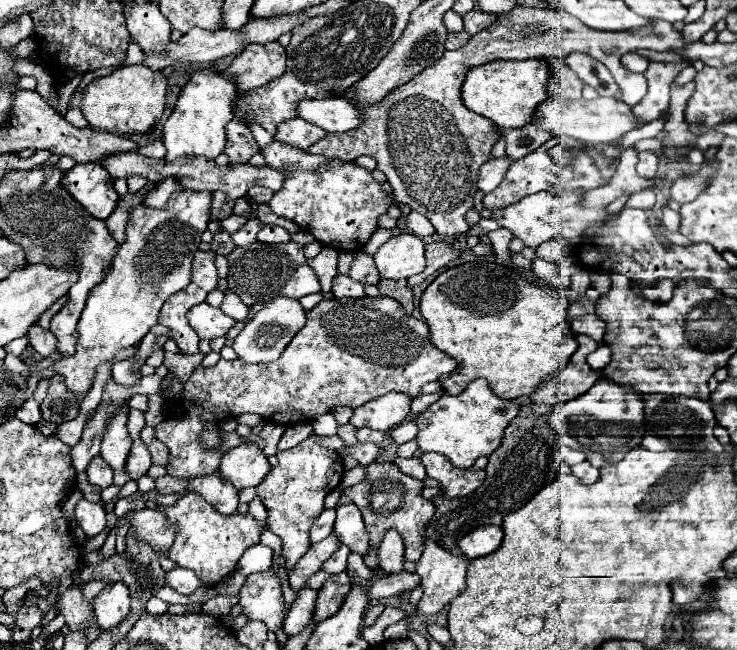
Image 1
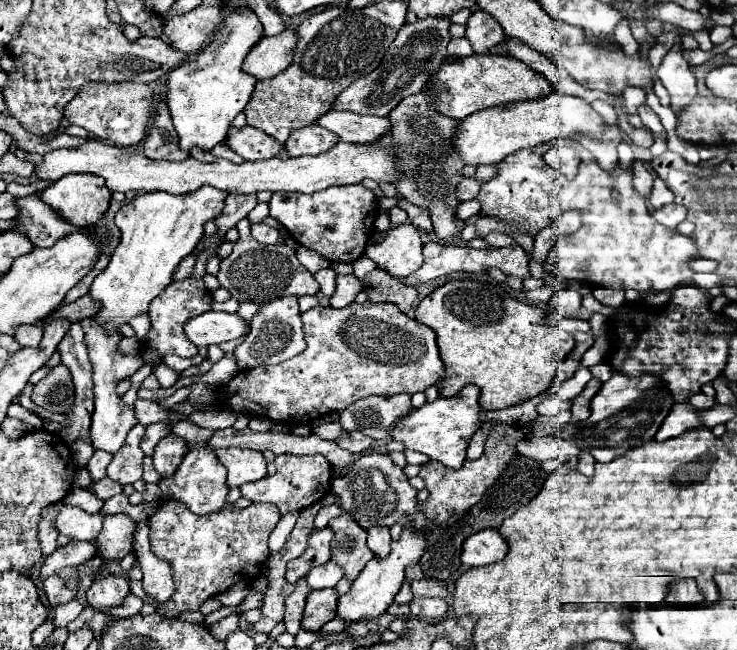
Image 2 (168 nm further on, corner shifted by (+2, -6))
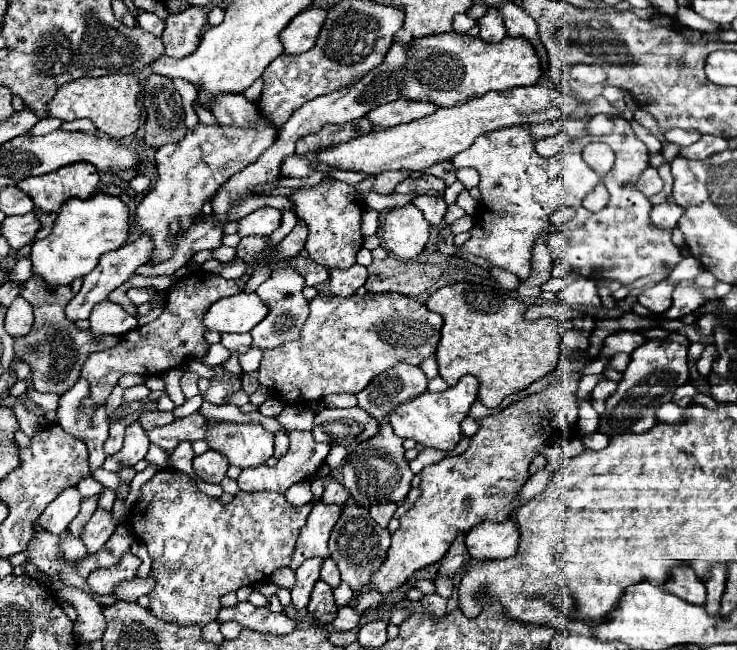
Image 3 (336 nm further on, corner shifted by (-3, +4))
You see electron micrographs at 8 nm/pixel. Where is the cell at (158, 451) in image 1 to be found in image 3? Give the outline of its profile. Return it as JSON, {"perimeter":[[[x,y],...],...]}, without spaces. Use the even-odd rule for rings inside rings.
{"perimeter":[[[142,412],[138,422],[142,424],[144,430],[152,430],[156,426],[166,426],[174,422],[174,414],[172,412]]]}

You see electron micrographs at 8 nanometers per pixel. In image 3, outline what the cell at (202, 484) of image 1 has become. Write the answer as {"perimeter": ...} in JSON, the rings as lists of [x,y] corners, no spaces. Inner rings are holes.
{"perimeter":[[[208,450],[206,454],[194,458],[196,476],[202,478],[204,482],[210,482],[210,484],[220,484],[222,478],[226,476],[228,466],[230,466],[228,460],[216,450]]]}

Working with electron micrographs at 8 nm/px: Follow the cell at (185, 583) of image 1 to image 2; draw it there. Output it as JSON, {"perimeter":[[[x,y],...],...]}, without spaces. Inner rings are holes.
{"perimeter":[[[141,520],[135,532],[135,554],[143,572],[143,588],[157,602],[167,602],[175,592],[175,580],[167,562],[159,560],[149,548],[149,522]]]}

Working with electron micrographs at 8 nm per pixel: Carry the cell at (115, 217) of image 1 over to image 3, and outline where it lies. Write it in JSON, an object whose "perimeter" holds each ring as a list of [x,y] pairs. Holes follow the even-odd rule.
{"perimeter":[[[32,276],[28,282],[20,286],[20,294],[32,304],[34,308],[34,326],[26,336],[14,338],[14,352],[20,356],[20,360],[28,362],[32,368],[32,384],[38,392],[54,392],[64,394],[70,390],[78,376],[80,368],[86,362],[86,358],[96,352],[110,348],[118,342],[116,336],[102,336],[96,340],[90,330],[76,328],[74,322],[70,322],[64,314],[66,304],[72,300],[72,290],[68,286],[60,288],[48,288],[46,282],[40,276]]]}

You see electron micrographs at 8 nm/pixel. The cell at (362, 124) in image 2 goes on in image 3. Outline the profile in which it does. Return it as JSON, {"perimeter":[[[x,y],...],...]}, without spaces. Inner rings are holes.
{"perimeter":[[[400,98],[380,108],[374,108],[372,112],[368,112],[368,118],[372,118],[372,124],[376,124],[376,128],[390,128],[390,126],[398,126],[398,124],[406,124],[406,122],[430,116],[438,108],[440,106],[432,102],[412,102],[412,100]]]}

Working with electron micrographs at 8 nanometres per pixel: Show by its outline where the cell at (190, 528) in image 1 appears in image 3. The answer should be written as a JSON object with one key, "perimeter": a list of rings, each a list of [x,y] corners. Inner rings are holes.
{"perimeter":[[[166,468],[166,470],[156,472],[154,478],[148,480],[140,488],[140,496],[138,496],[138,500],[136,500],[134,508],[132,508],[134,516],[130,512],[130,518],[128,518],[134,534],[146,544],[148,554],[152,558],[152,576],[156,578],[156,588],[152,588],[152,592],[148,592],[150,612],[156,618],[160,618],[162,622],[170,622],[170,624],[178,624],[178,626],[200,626],[200,628],[204,628],[208,622],[214,622],[218,618],[218,612],[220,612],[220,600],[218,598],[222,598],[228,592],[236,592],[242,586],[254,586],[256,582],[268,578],[274,570],[278,570],[282,566],[290,566],[298,532],[306,524],[306,518],[308,518],[310,510],[312,510],[312,502],[308,502],[304,506],[292,506],[292,504],[286,502],[284,494],[278,494],[278,492],[240,492],[240,494],[234,496],[234,500],[230,504],[220,504],[218,500],[202,494],[190,476],[186,476],[186,474],[178,472],[178,470],[172,470],[172,468]]]}

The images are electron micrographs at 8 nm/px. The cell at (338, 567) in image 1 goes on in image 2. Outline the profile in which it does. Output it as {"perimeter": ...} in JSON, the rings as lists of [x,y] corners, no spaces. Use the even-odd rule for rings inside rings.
{"perimeter":[[[329,560],[329,562],[321,564],[321,566],[311,568],[309,574],[305,576],[307,584],[309,584],[313,590],[333,588],[341,578],[343,578],[343,568],[341,568],[335,560]]]}

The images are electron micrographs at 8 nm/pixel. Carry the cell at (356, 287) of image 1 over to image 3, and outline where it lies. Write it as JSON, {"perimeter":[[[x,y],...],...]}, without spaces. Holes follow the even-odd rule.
{"perimeter":[[[354,264],[348,270],[330,270],[330,292],[336,296],[352,296],[366,282],[366,268]]]}

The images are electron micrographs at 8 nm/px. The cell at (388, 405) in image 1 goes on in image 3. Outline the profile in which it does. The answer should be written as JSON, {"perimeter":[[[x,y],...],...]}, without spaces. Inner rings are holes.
{"perimeter":[[[398,362],[376,376],[360,394],[356,394],[356,398],[360,408],[364,408],[372,418],[382,420],[396,406],[426,392],[426,386],[428,378],[418,366]]]}

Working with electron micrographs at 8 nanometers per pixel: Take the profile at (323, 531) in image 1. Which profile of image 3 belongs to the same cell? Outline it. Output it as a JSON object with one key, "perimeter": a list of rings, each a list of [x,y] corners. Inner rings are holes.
{"perimeter":[[[330,478],[326,482],[326,486],[324,486],[322,498],[326,500],[326,504],[344,504],[350,498],[350,494],[348,494],[348,490],[336,478]]]}

